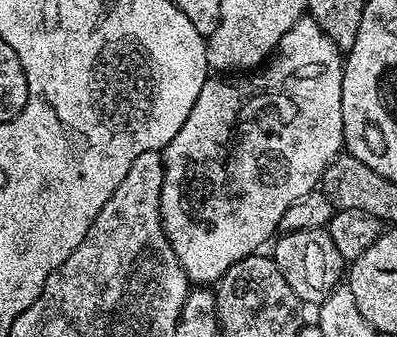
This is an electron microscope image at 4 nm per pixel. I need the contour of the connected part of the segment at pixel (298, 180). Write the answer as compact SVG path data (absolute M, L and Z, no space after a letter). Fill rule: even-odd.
M304 17L297 21L297 25L293 25L293 29L289 29L289 33L285 33L285 37L281 37L277 54L262 69L244 74L242 77L208 78L201 93L197 93L197 105L193 105L193 109L189 109L189 117L185 121L185 125L181 125L177 137L173 137L173 141L169 141L169 145L164 147L161 152L163 184L159 202L159 212L167 240L171 243L173 253L177 253L177 261L192 284L218 284L219 278L233 265L237 265L237 261L256 254L262 248L259 246L267 238L270 240L279 231L279 222L281 217L285 217L285 209L289 209L289 205L293 205L299 199L304 199L307 194L320 186L325 169L344 150L343 122L341 121L343 61L344 56L339 48L333 45L333 41L329 41L329 37L325 37L321 25L317 25L317 21L313 21L310 17Z

